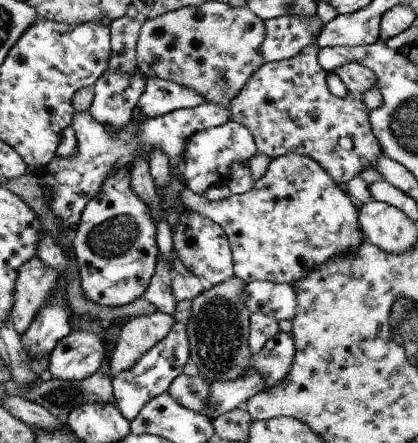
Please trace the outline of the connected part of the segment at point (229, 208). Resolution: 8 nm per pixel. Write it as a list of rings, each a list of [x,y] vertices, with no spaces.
[[[295,152],[272,159],[268,170],[255,182],[251,191],[232,194],[224,200],[209,201],[203,194],[196,194],[186,186],[179,199],[186,212],[194,211],[208,217],[225,232],[231,246],[235,277],[244,284],[261,280],[293,285],[316,266],[336,255],[355,250],[364,241],[357,219],[359,211],[351,198],[316,161]]]

